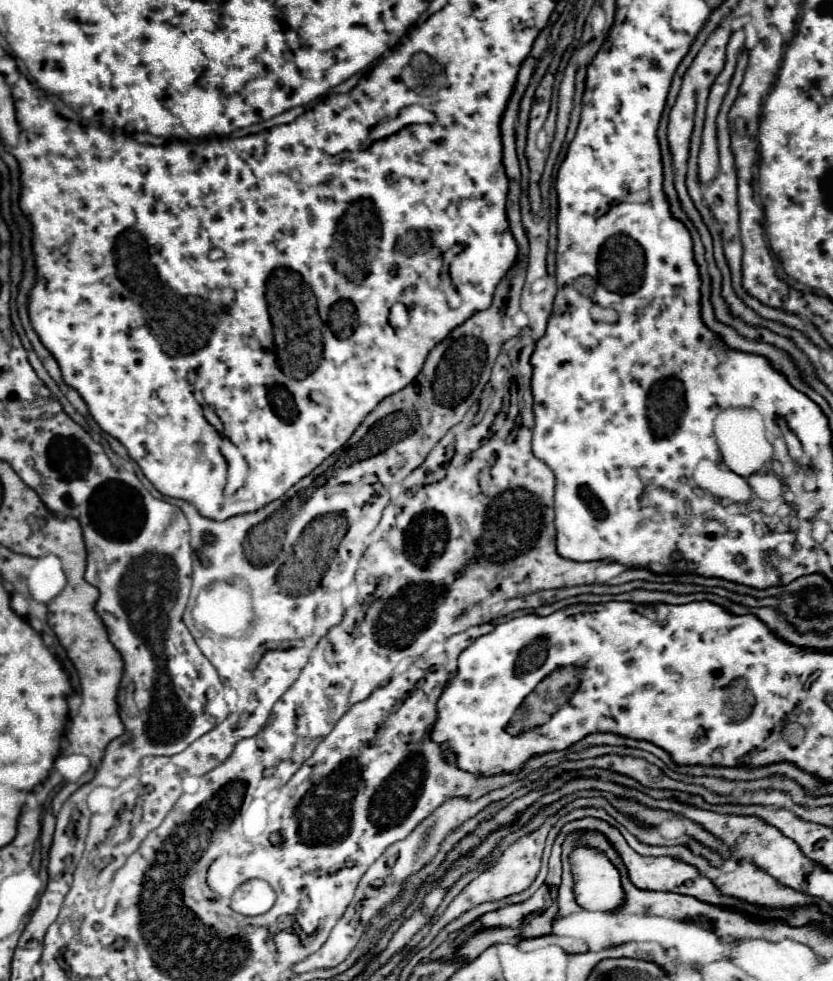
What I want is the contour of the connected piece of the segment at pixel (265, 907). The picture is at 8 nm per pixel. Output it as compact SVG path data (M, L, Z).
M250 879L250 881L242 883L234 891L230 907L236 913L252 917L252 915L270 911L272 905L274 905L274 901L276 901L276 893L274 893L274 889L266 881L262 881L262 879Z

